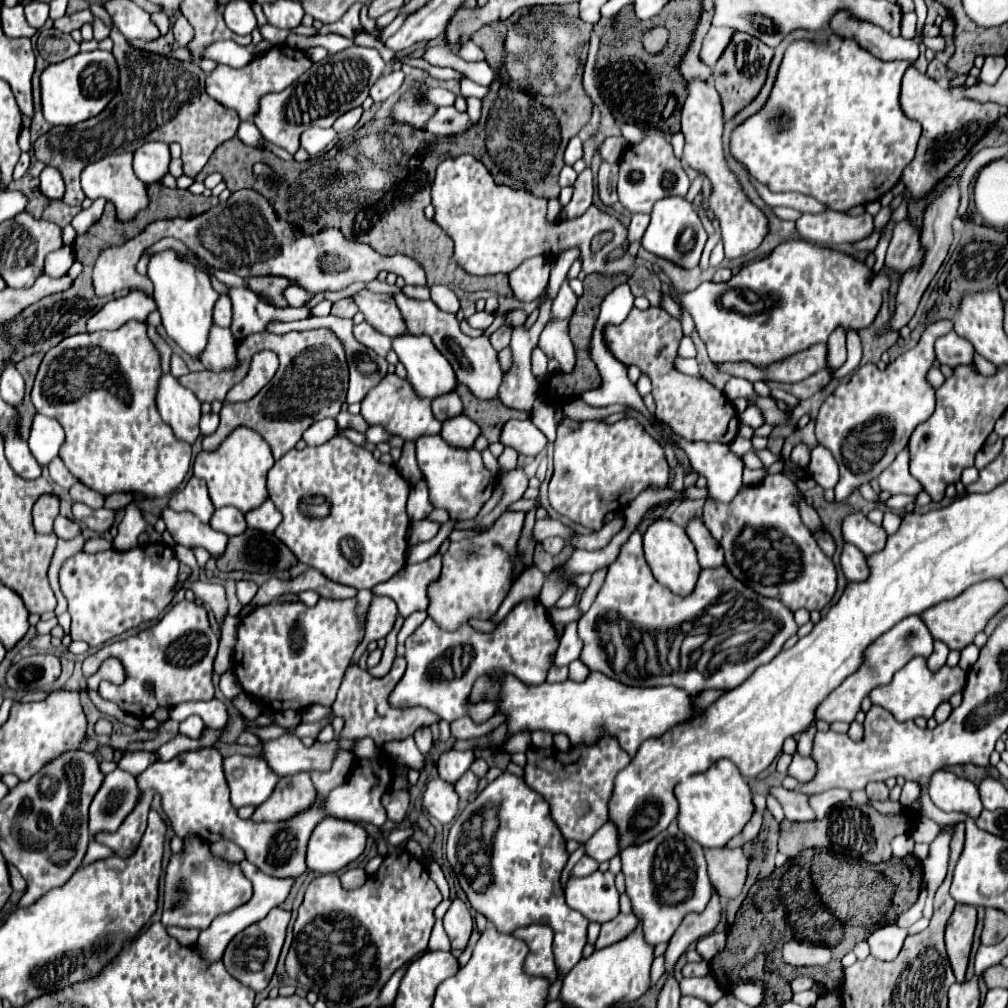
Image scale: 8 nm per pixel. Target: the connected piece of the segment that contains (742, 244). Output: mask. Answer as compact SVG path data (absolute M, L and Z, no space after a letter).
M700 78L686 80L686 102L682 106L682 132L686 138L684 144L684 156L682 160L696 172L704 172L706 178L712 182L712 196L710 196L710 208L714 216L720 220L722 240L726 258L738 258L744 256L760 246L768 232L766 216L744 196L736 176L728 170L726 156L722 152L722 102L716 92L716 88L710 82L704 82Z

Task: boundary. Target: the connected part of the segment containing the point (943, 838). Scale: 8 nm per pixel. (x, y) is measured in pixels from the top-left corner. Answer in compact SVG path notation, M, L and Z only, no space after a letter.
M954 824L940 826L938 836L930 842L928 858L922 862L922 878L927 885L928 897L923 909L923 917L930 919L933 914L933 899L936 888L942 884L946 876L948 866L948 854L950 854L950 840L954 834Z

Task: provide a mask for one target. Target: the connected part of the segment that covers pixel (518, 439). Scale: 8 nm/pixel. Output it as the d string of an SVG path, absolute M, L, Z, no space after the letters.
M508 420L502 428L500 442L512 446L520 454L536 456L546 446L546 436L532 424L532 420Z

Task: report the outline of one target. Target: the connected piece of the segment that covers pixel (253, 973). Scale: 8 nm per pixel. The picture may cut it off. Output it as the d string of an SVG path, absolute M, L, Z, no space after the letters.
M274 908L268 912L264 920L248 926L246 930L242 930L242 934L236 934L234 940L230 940L230 946L226 946L226 954L222 956L226 972L238 982L242 982L244 986L252 988L254 992L264 990L274 974L276 962L278 962L278 956L286 938L288 922L290 922L290 912L282 908Z

